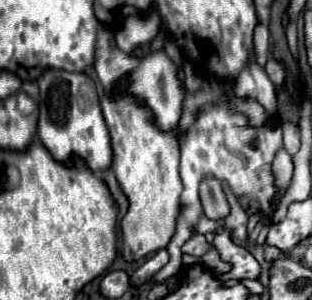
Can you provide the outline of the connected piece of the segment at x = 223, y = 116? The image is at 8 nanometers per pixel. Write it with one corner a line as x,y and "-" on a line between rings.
213,106
213,108
205,108
197,114
193,126
189,128
187,134
187,144
183,144
181,148
181,180
183,180
183,194
181,194
181,208
179,208
179,216
177,216
177,228
175,234
171,238
171,242
167,244
167,252
169,252
169,262
151,278
151,282
159,284
171,276
175,276
181,268
181,246
193,236
193,230
203,215
203,208
200,202
199,193
197,191
197,182
201,182
201,178
205,176
217,176
229,182
231,190
239,196
241,204
245,208
249,206
257,206
271,222
271,214
275,208
273,202
273,194
277,192
275,184
273,184
273,174
271,174
271,160
275,156
277,150
283,148
283,136
281,136
281,128
269,128
267,124
263,124
261,128
253,128
249,126
249,122
245,120
245,116
241,114
231,114
227,110
227,106

